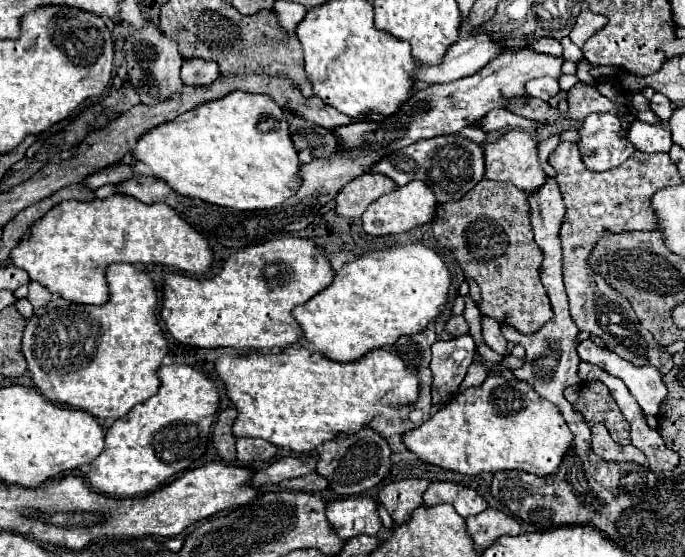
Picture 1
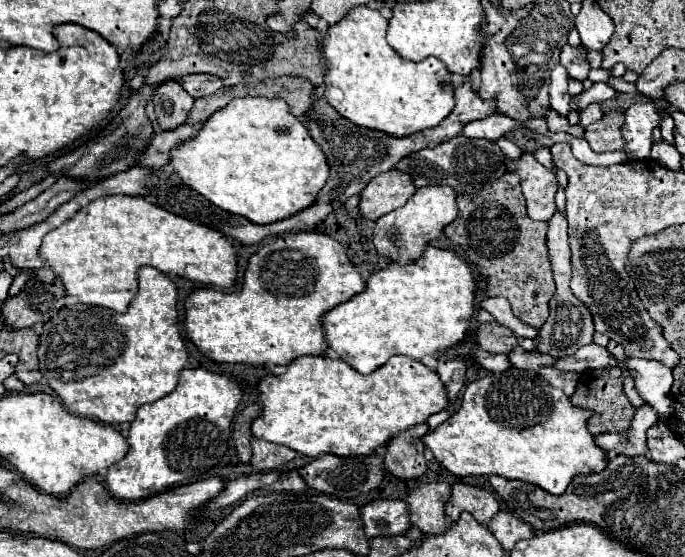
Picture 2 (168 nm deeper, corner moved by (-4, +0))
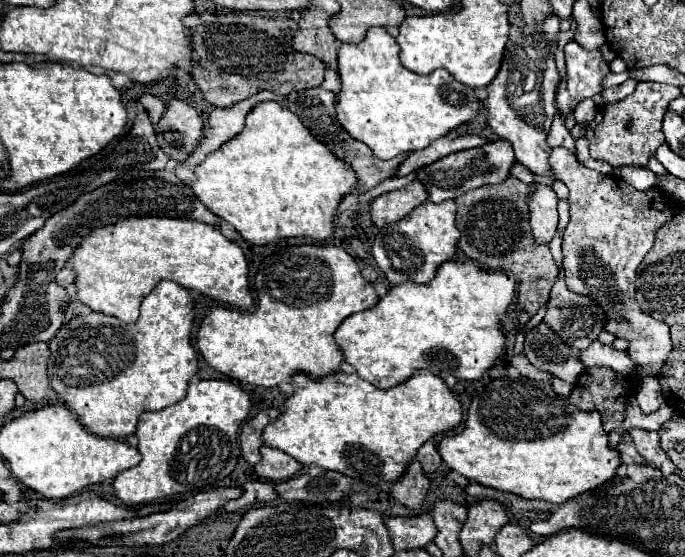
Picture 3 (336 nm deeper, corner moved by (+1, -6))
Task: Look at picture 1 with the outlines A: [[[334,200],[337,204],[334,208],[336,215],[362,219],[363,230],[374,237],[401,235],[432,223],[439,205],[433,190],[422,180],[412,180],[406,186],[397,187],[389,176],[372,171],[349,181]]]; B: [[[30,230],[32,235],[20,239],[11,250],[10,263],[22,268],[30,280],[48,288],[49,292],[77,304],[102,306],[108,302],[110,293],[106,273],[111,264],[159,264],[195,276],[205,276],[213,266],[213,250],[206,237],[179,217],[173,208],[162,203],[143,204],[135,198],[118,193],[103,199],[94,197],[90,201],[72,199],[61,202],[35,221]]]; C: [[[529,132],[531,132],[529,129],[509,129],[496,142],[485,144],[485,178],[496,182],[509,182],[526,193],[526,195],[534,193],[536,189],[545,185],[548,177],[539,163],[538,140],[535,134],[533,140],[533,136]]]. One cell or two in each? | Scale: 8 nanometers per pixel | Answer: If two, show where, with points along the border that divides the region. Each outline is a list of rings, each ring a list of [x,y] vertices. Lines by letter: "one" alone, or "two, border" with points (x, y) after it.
A: two, border (398, 187), (375, 200), (362, 213), (362, 218)
B: one
C: one

